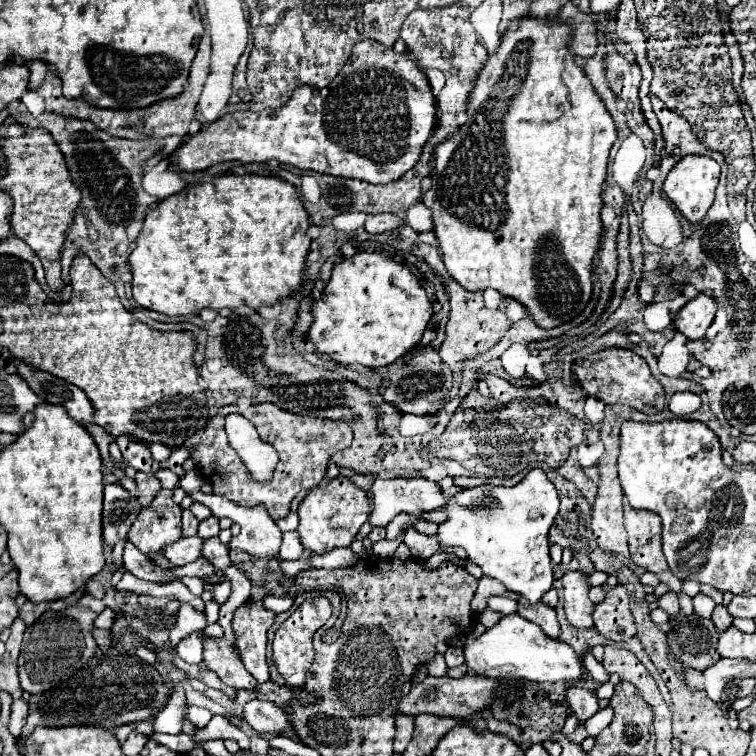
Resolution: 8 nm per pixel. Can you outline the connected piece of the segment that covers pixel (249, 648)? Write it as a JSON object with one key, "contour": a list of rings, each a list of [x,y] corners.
{"contour":[[[247,601],[233,615],[233,631],[239,639],[243,665],[259,681],[269,681],[269,665],[265,657],[267,631],[275,621],[275,613],[263,607],[263,601]]]}

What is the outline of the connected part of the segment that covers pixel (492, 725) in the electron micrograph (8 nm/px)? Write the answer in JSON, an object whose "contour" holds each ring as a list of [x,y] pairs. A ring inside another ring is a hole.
{"contour":[[[489,709],[481,711],[479,715],[487,719],[487,729],[489,729],[491,733],[500,733],[507,735],[514,741],[517,741],[522,735],[521,729],[519,729],[517,726],[504,721],[495,721],[495,719],[491,717],[491,711],[489,711]]]}

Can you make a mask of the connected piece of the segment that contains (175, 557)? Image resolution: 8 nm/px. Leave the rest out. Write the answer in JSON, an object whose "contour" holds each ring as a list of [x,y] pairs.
{"contour":[[[181,537],[173,543],[169,543],[161,555],[173,565],[173,567],[183,567],[195,559],[201,557],[201,537]]]}

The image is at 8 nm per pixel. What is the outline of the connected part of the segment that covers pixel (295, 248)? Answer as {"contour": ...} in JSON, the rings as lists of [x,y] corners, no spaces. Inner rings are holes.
{"contour":[[[221,175],[215,177],[211,183],[199,183],[199,185],[189,185],[185,191],[171,195],[169,199],[163,199],[157,209],[149,211],[149,215],[145,217],[143,229],[135,241],[135,249],[129,255],[129,265],[131,265],[131,273],[133,273],[133,299],[137,305],[151,309],[151,311],[159,311],[165,315],[189,315],[189,313],[199,313],[201,309],[209,307],[215,311],[221,309],[237,309],[241,305],[247,305],[251,309],[259,309],[263,305],[273,305],[297,291],[303,289],[305,285],[305,261],[309,255],[309,245],[311,239],[307,235],[309,229],[309,215],[297,195],[297,189],[279,179],[279,177],[265,177],[265,175]]]}

